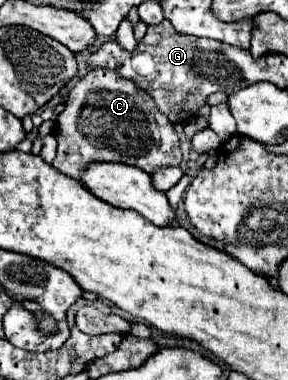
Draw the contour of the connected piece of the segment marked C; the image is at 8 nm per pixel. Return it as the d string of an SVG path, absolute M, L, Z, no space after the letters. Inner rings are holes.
M102 69L90 71L70 91L66 107L56 119L54 137L58 141L58 153L52 165L64 175L74 177L74 179L82 177L82 171L90 163L96 163L96 161L116 161L116 163L136 165L144 169L146 173L152 173L158 167L178 167L182 161L176 129L168 121L168 117L160 113L154 99L142 89L136 89L134 85L130 85L130 81L126 81L124 77L118 77L118 73L110 73Z

